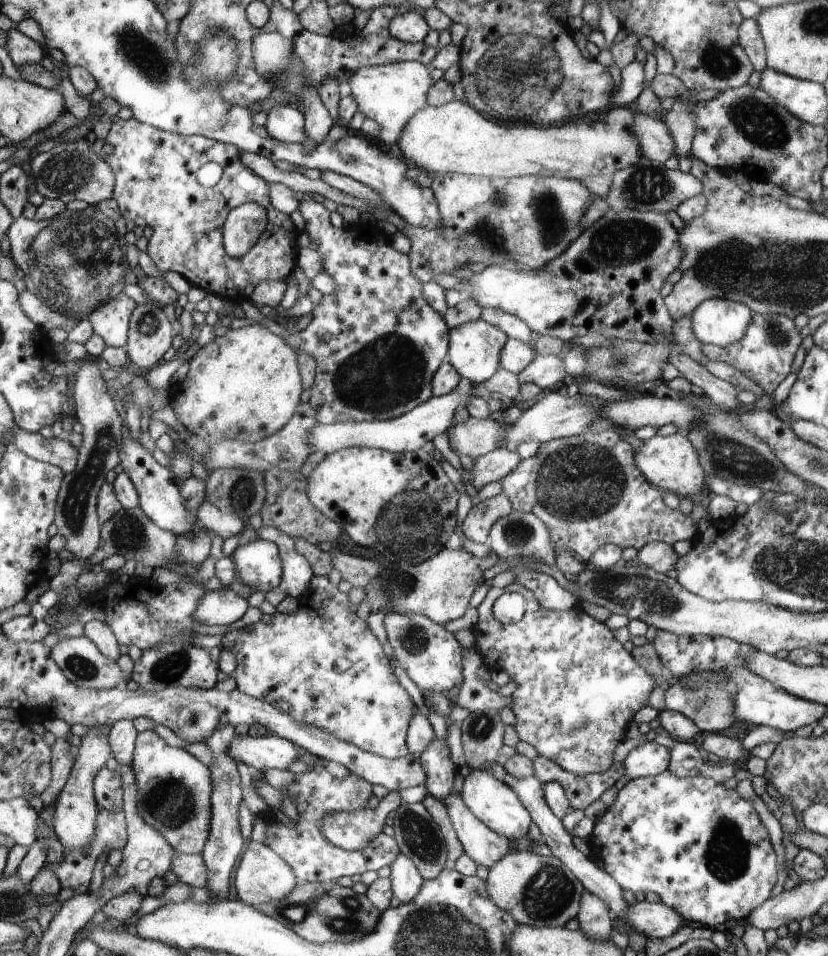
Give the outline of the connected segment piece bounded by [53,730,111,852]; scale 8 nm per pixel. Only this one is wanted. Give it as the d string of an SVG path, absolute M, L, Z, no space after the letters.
M100 730L83 738L78 756L75 758L75 763L64 783L64 788L59 794L55 808L53 832L63 846L63 852L85 847L93 841L94 833L97 833L97 818L100 807L97 805L96 794L93 791L93 780L110 756L108 739Z

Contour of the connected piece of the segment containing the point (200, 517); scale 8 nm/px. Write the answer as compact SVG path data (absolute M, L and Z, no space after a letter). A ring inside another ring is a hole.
M204 500L197 510L197 522L220 538L226 540L230 536L240 535L244 530L244 521L236 515L224 514L212 503Z

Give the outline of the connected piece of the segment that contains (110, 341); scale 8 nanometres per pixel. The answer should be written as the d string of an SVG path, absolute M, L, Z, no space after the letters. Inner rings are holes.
M125 293L118 294L112 301L97 306L87 318L93 333L102 337L106 347L124 347L130 324L130 314L138 304Z

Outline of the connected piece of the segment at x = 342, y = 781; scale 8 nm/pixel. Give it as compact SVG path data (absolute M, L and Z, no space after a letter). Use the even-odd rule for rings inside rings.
M319 758L318 762L310 765L310 770L304 773L296 773L294 782L286 790L290 796L297 801L296 808L298 810L298 817L292 819L291 817L284 816L284 814L277 814L275 817L278 822L268 823L266 825L266 841L273 851L276 851L294 870L298 882L312 881L315 883L323 883L328 881L338 880L340 876L354 876L354 874L364 874L366 870L378 870L383 866L390 866L393 864L394 859L400 856L401 849L394 837L390 837L382 831L378 833L372 840L361 848L360 850L344 850L335 844L332 844L322 832L322 819L328 815L334 814L336 811L357 811L366 809L368 807L368 800L372 796L372 783L366 782L361 775L354 774L349 767L343 764L331 761L328 759Z

